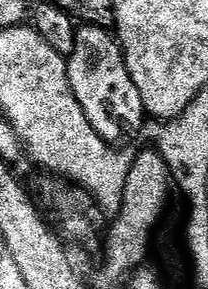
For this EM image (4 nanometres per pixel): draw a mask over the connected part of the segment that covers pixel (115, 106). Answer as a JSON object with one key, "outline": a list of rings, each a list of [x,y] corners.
{"outline":[[[88,23],[76,27],[76,46],[72,46],[72,54],[66,60],[66,77],[70,83],[71,94],[76,98],[76,102],[80,102],[91,126],[109,144],[117,145],[122,142],[118,140],[126,140],[141,130],[142,120],[147,119],[146,107],[140,98],[140,90],[136,90],[136,82],[132,82],[132,74],[128,74],[122,46],[109,27]]]}

